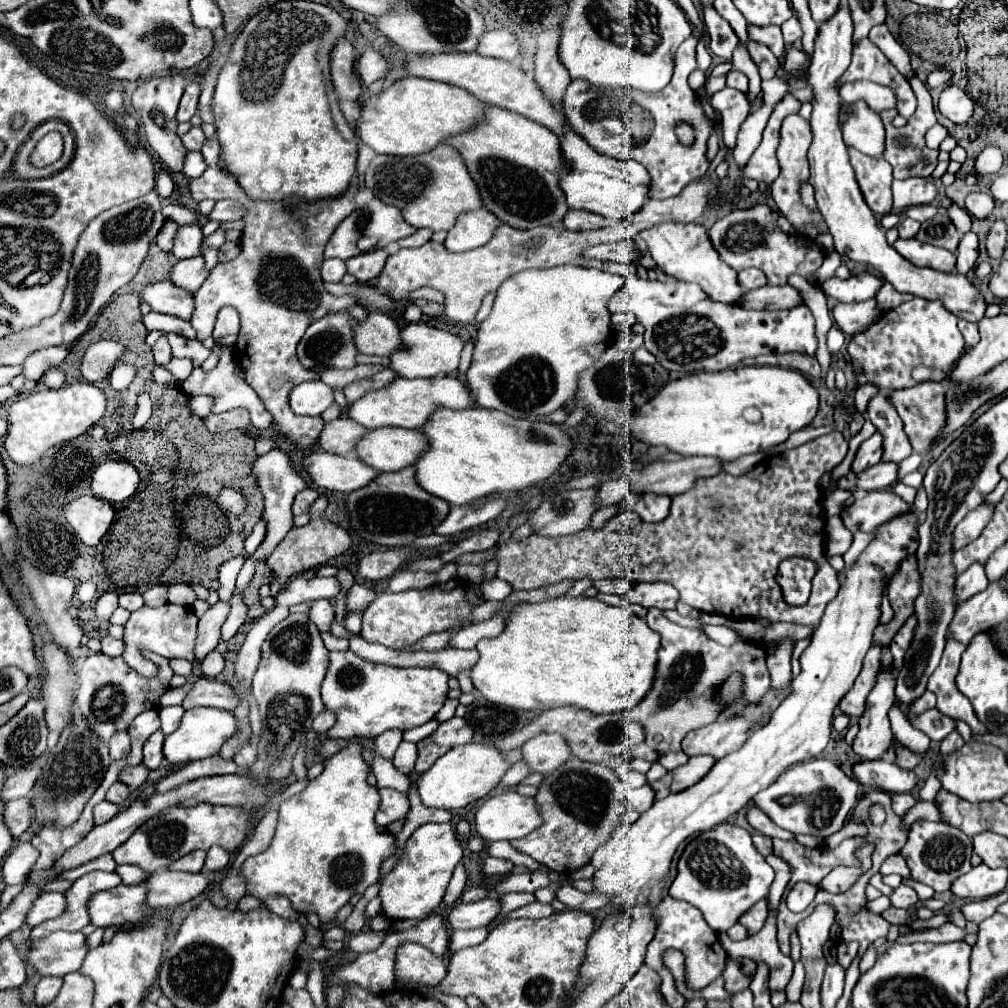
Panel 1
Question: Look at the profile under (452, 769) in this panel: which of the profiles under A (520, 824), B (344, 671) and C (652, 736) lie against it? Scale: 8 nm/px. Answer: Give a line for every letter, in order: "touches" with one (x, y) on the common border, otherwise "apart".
A: touches (486, 797)
B: apart
C: touches (498, 749)

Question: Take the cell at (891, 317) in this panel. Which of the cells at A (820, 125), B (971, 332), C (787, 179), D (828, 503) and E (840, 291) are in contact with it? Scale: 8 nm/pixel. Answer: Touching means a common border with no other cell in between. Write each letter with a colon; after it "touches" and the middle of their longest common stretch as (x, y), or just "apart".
A: touches (941, 304)
B: touches (961, 333)
C: apart
D: apart
E: apart

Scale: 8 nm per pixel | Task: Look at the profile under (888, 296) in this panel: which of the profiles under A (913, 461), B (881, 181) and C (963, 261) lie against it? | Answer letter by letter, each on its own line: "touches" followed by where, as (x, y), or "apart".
A: apart
B: apart
C: apart

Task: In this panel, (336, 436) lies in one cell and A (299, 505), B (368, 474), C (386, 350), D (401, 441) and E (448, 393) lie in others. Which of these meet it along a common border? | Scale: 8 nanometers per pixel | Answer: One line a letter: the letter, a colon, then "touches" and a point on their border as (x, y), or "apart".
A: apart
B: touches (334, 452)
C: apart
D: touches (360, 440)
E: touches (356, 422)

